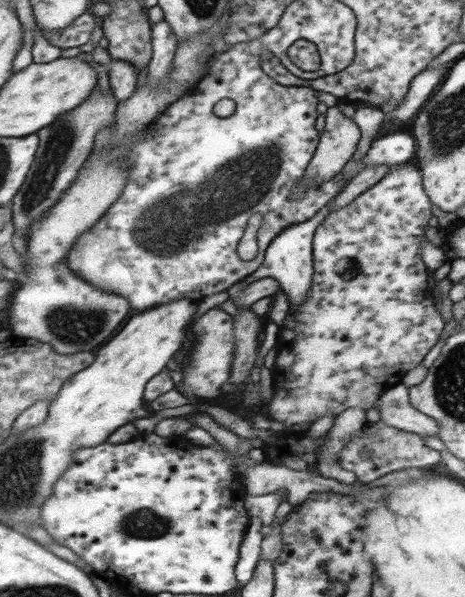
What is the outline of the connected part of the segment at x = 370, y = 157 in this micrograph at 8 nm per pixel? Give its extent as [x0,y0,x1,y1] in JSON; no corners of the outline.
[360,132,417,168]

